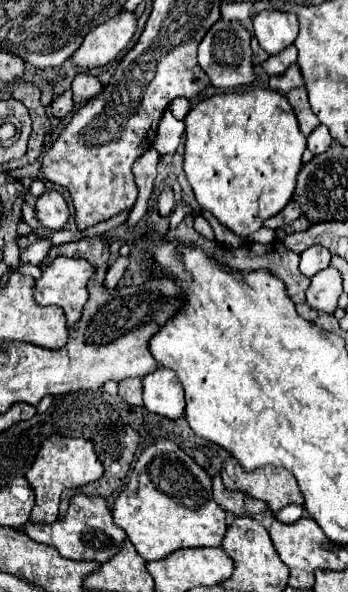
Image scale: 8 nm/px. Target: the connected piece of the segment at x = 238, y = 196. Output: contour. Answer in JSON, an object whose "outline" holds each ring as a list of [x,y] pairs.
{"outline":[[[253,88],[253,90],[245,90],[245,92],[231,92],[231,94],[217,94],[217,96],[211,96],[211,98],[205,98],[201,100],[195,108],[191,108],[191,112],[187,114],[185,118],[185,152],[183,152],[183,170],[187,174],[187,180],[195,192],[195,198],[199,202],[201,208],[209,210],[225,228],[229,228],[233,234],[245,238],[245,236],[251,236],[253,232],[257,232],[263,222],[267,218],[273,218],[275,214],[279,214],[287,202],[291,200],[293,196],[293,190],[295,190],[295,184],[297,184],[297,174],[299,174],[299,168],[303,166],[301,162],[301,156],[303,156],[303,150],[305,150],[305,136],[299,132],[299,124],[295,120],[295,112],[291,112],[291,104],[287,104],[287,98],[279,92],[273,92],[273,90],[261,90],[261,88]]]}

